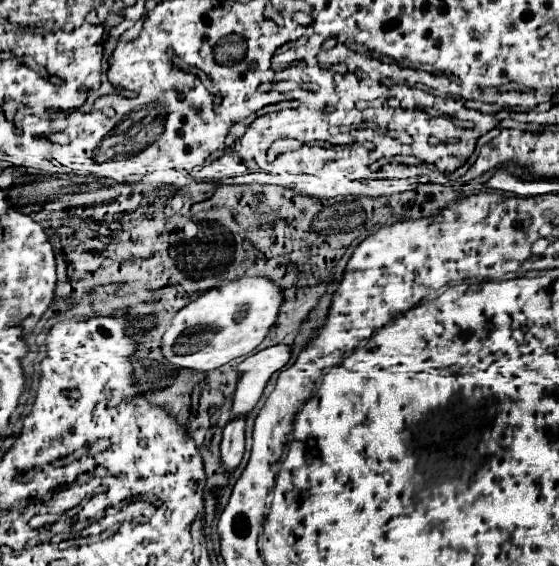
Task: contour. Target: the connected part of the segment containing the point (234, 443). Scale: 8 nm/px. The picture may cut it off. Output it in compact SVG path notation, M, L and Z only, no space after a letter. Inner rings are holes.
M247 415L235 417L223 431L221 441L221 461L227 467L227 471L233 471L245 453L245 419Z

